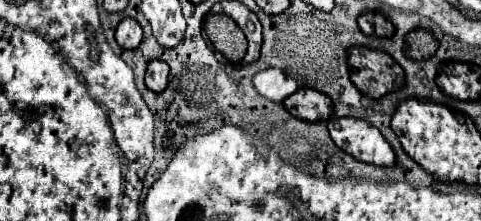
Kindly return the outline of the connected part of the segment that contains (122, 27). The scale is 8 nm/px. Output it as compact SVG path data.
M123 18L117 26L117 32L115 32L115 40L119 46L131 50L131 48L137 48L143 40L143 30L139 26L137 20L133 18Z

